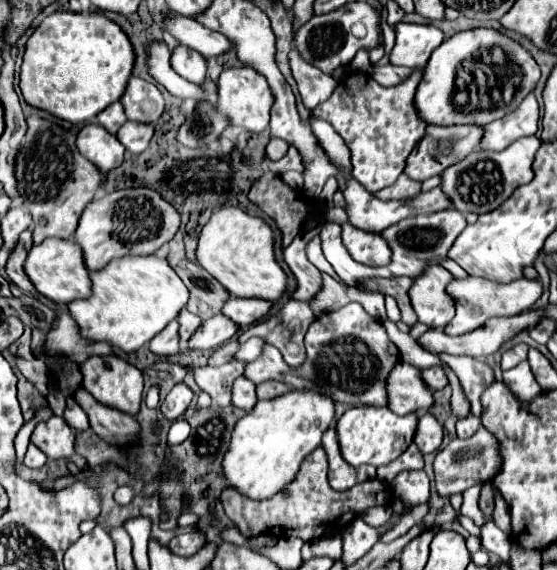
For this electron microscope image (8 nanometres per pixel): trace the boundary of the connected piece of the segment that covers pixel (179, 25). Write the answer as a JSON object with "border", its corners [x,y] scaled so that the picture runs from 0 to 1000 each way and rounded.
{"border":[[[307,30],[296,37],[300,54],[311,58],[314,68],[321,68],[329,79],[357,89],[364,100],[386,100],[397,93],[408,93],[418,86],[418,75],[390,54],[379,54],[364,44],[354,44],[343,30]]]}

